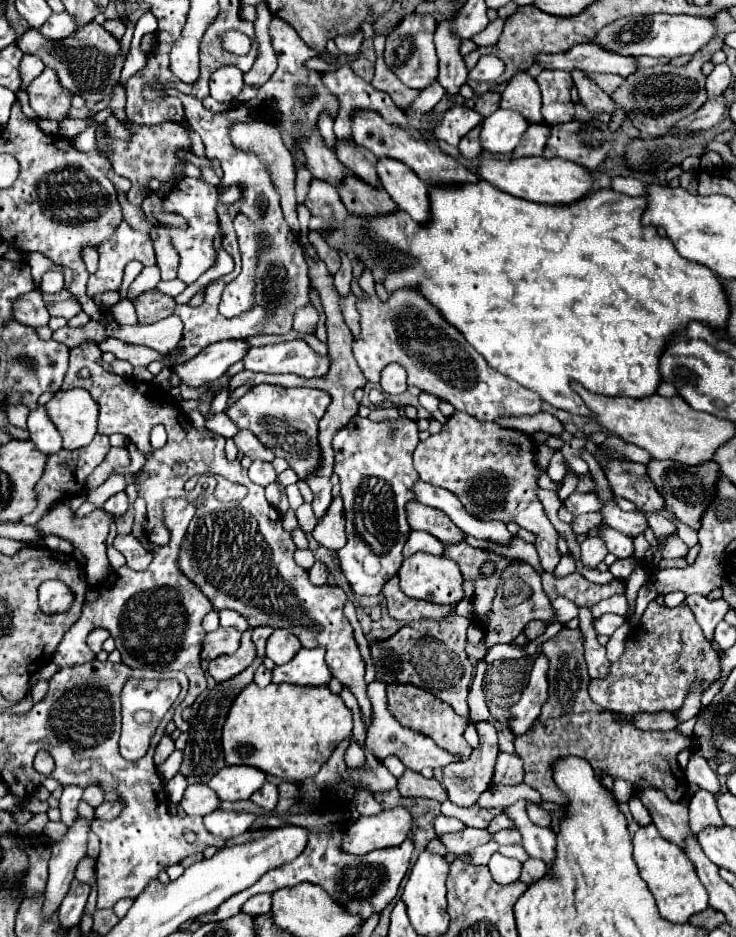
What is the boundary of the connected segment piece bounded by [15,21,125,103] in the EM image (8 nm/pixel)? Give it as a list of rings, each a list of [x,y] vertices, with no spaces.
[[[95,21],[81,27],[75,35],[69,35],[59,41],[45,39],[37,29],[27,29],[15,43],[23,53],[37,55],[45,67],[57,73],[59,81],[71,93],[85,97],[87,103],[97,103],[105,95],[111,93],[111,87],[119,81],[119,73],[121,73],[123,59],[125,59],[125,55],[119,49],[119,41]]]

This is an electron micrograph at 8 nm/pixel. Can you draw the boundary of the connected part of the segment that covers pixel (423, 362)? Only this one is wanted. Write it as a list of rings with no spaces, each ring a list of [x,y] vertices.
[[[397,291],[387,303],[373,295],[367,301],[357,301],[357,309],[361,313],[361,339],[353,341],[353,355],[369,383],[377,385],[381,369],[395,361],[405,367],[409,385],[449,401],[457,411],[465,411],[479,421],[541,413],[543,401],[535,391],[491,369],[465,337],[429,301],[421,299],[417,291]]]

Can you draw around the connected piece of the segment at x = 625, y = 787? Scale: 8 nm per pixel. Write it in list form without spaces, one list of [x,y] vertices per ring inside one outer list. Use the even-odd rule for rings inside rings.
[[[621,778],[614,779],[613,792],[615,793],[615,799],[617,802],[624,803],[627,802],[633,794],[630,783]]]

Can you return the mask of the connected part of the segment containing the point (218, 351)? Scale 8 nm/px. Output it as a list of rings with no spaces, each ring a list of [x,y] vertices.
[[[217,341],[205,347],[199,355],[177,363],[173,367],[173,373],[187,387],[203,387],[223,377],[229,365],[243,359],[247,349],[249,347],[243,341]]]

